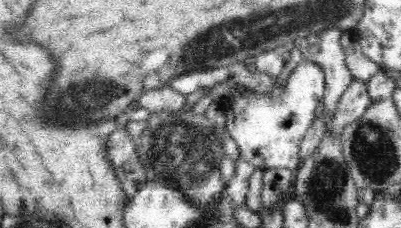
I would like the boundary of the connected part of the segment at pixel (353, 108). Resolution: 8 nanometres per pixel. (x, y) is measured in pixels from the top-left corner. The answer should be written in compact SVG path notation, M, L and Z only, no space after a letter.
M353 78L338 103L338 109L332 118L330 134L335 139L341 139L344 127L356 121L373 102L368 94L366 80Z

